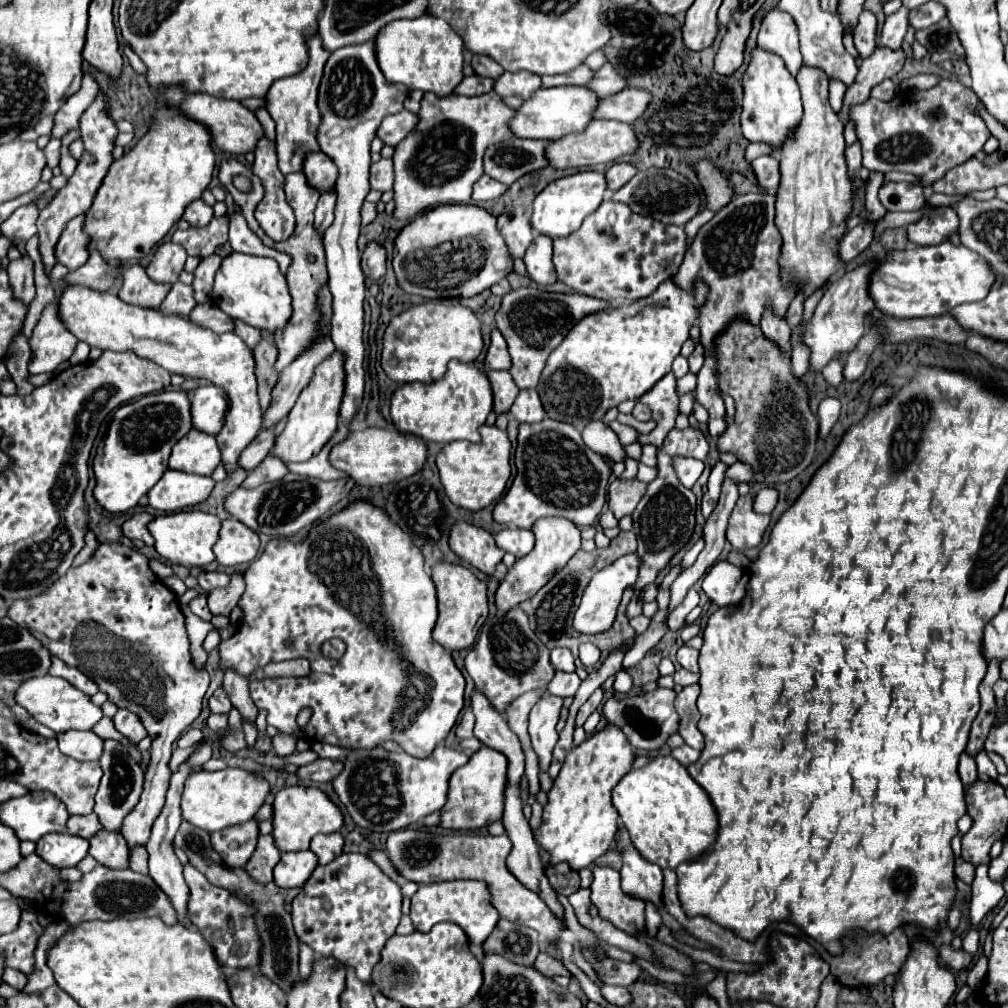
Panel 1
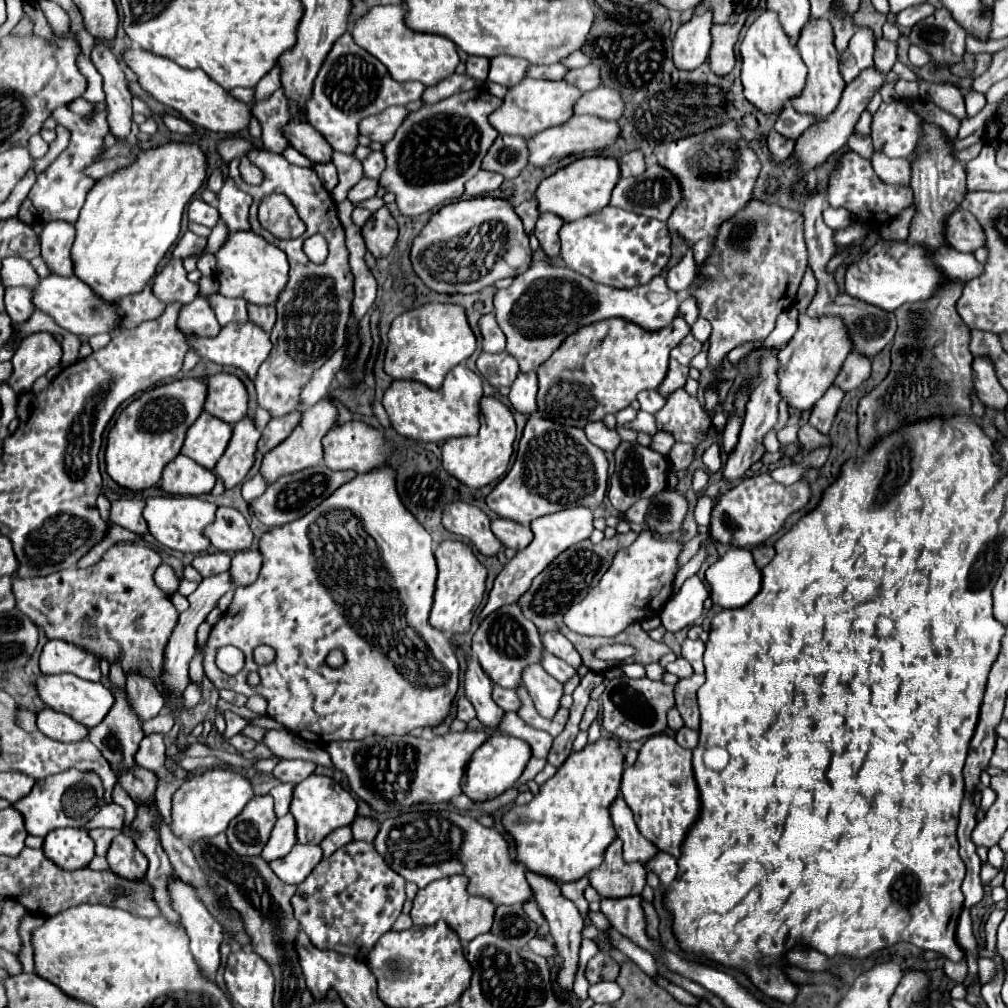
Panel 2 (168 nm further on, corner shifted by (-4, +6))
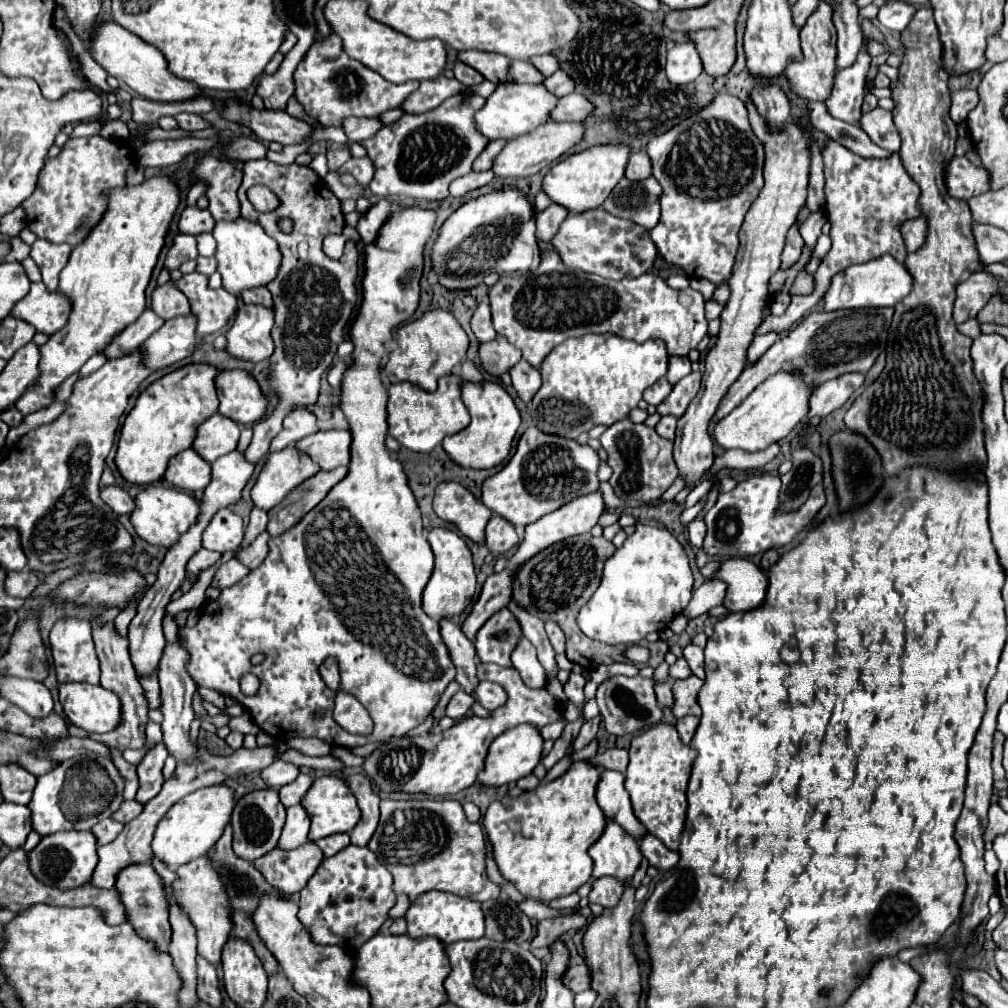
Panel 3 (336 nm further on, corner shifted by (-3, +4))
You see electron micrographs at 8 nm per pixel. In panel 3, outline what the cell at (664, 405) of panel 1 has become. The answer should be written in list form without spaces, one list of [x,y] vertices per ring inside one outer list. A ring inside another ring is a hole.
[[[670,357],[670,365],[668,365],[668,373],[666,373],[666,379],[668,379],[670,385],[676,385],[688,373],[690,373],[690,361],[688,361],[688,357],[684,357],[684,359]]]

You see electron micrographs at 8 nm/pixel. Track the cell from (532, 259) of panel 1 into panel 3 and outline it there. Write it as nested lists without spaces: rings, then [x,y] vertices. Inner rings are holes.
[[[552,203],[548,209],[536,215],[536,237],[540,237],[544,243],[550,243],[556,231],[560,229],[560,223],[566,219],[568,211],[556,203]]]

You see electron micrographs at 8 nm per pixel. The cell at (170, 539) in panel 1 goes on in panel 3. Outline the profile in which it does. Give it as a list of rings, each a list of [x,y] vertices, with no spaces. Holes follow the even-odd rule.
[[[148,487],[136,497],[136,511],[130,517],[136,533],[158,547],[170,549],[178,539],[198,521],[200,515],[200,503],[186,495],[184,491],[176,489],[164,489],[164,487]]]

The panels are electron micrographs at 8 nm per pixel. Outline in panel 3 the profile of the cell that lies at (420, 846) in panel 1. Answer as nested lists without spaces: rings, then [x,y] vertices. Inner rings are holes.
[[[382,801],[380,803],[380,823],[368,843],[368,849],[380,859],[380,863],[394,877],[394,891],[406,893],[412,901],[424,891],[438,889],[448,891],[466,899],[488,901],[500,897],[500,885],[490,881],[486,873],[486,837],[478,823],[470,823],[458,801]]]

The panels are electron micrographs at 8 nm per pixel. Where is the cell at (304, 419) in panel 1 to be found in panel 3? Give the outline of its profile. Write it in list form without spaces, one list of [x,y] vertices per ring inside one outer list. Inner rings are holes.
[[[296,447],[268,453],[266,463],[256,479],[256,485],[252,487],[254,505],[268,511],[276,503],[280,503],[284,495],[292,491],[292,487],[312,477],[316,471],[320,471],[320,467],[308,457],[308,453]]]

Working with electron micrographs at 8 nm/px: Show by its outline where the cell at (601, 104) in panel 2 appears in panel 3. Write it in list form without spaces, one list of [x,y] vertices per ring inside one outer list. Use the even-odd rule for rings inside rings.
[[[572,93],[566,97],[560,97],[556,111],[552,111],[554,121],[584,121],[594,111],[592,101],[588,101],[580,93]]]

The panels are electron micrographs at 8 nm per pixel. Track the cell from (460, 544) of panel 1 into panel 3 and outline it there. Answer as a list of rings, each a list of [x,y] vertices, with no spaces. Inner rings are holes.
[[[440,483],[434,497],[436,515],[452,523],[462,535],[476,543],[484,543],[486,523],[492,517],[492,511],[484,503],[476,501],[474,495],[458,483]]]

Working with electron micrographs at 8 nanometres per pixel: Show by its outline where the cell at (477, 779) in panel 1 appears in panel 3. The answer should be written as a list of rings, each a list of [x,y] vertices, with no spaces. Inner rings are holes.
[[[514,727],[512,731],[506,731],[504,735],[496,737],[488,749],[484,769],[478,773],[478,783],[486,787],[500,787],[508,785],[510,781],[518,781],[520,777],[526,777],[534,771],[534,767],[540,763],[542,755],[542,737],[536,727]]]

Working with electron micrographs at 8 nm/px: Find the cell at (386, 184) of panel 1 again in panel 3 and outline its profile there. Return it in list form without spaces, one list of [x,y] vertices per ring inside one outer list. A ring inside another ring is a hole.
[[[352,157],[338,173],[342,173],[342,171],[348,171],[348,173],[352,173],[354,177],[356,177],[356,181],[360,183],[360,185],[368,185],[370,181],[372,181],[372,177],[374,177],[374,171],[376,171],[376,167],[374,167],[374,163],[372,163],[372,159],[368,159],[368,157],[362,157],[362,159],[356,159],[356,157]]]

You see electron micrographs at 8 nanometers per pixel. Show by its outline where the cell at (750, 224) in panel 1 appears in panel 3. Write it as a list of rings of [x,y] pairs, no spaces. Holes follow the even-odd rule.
[[[794,223],[786,235],[786,245],[782,251],[782,263],[780,263],[780,271],[790,269],[794,263],[798,263],[800,255],[804,249],[804,239],[798,233],[798,223]]]

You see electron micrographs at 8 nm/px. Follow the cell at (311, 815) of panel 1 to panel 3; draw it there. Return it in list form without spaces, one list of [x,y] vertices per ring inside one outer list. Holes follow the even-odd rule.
[[[336,775],[316,777],[312,787],[308,789],[308,793],[302,799],[302,807],[308,811],[310,821],[312,821],[310,823],[310,833],[308,833],[308,839],[312,843],[322,839],[322,837],[334,835],[334,833],[348,833],[348,831],[352,831],[354,825],[360,819],[360,809],[356,805],[354,795],[350,793],[346,781],[342,777],[336,777]]]

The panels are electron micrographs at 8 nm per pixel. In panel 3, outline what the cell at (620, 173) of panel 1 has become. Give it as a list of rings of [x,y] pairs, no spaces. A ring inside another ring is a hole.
[[[644,151],[632,153],[626,165],[626,179],[640,181],[640,179],[646,179],[648,175],[652,175],[652,165],[650,165],[648,155]]]

